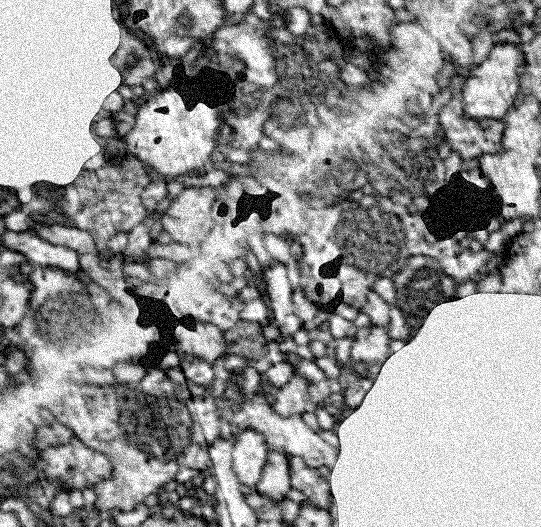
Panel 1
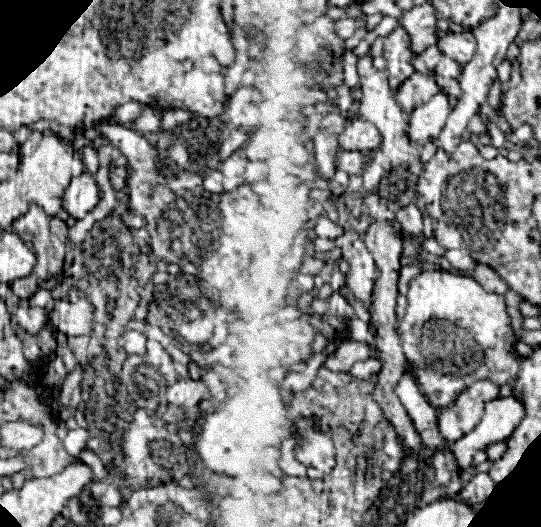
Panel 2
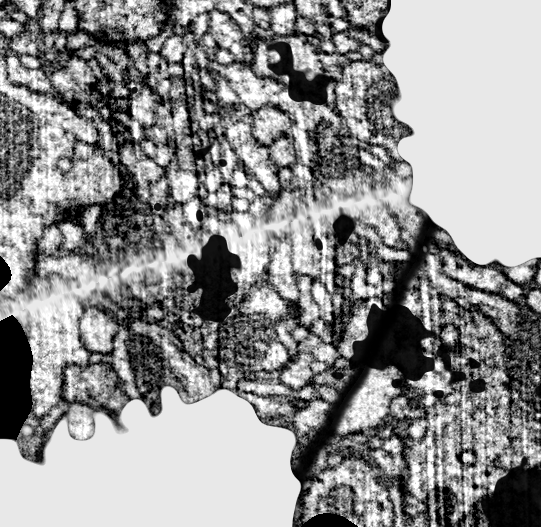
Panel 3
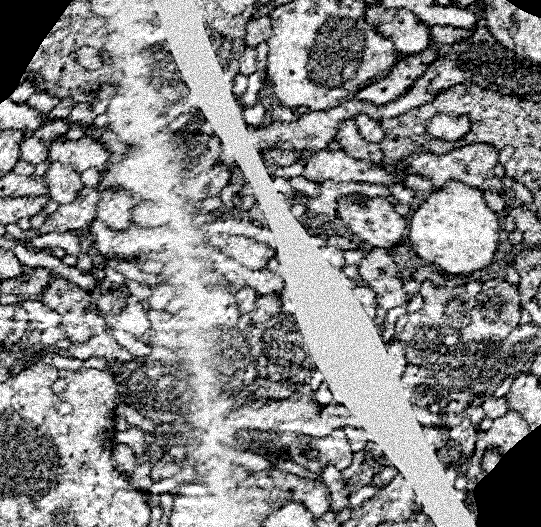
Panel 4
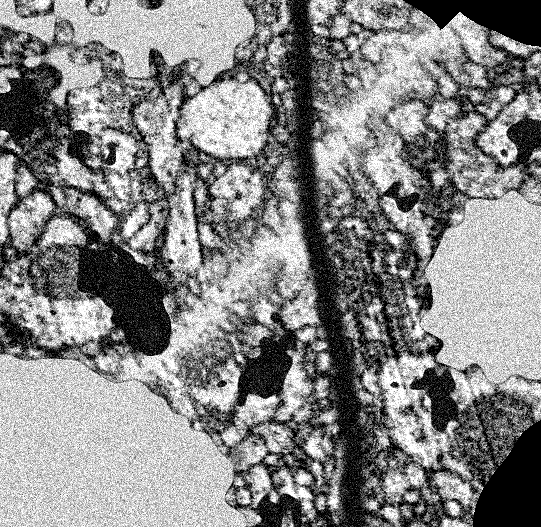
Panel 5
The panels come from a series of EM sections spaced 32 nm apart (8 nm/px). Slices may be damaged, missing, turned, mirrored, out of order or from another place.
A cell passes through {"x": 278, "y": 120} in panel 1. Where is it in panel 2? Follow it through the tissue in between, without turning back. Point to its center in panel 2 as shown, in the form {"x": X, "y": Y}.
{"x": 145, "y": 376}

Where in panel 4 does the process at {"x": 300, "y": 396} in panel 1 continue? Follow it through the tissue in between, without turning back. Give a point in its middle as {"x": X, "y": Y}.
{"x": 115, "y": 207}

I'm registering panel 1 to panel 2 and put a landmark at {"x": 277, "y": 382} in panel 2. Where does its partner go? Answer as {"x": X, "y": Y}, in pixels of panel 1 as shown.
{"x": 169, "y": 182}

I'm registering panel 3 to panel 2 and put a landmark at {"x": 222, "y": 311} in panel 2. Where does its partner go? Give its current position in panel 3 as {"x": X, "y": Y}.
{"x": 279, "y": 328}

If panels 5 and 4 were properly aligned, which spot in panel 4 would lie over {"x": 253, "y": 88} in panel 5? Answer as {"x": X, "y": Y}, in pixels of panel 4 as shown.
{"x": 480, "y": 260}

